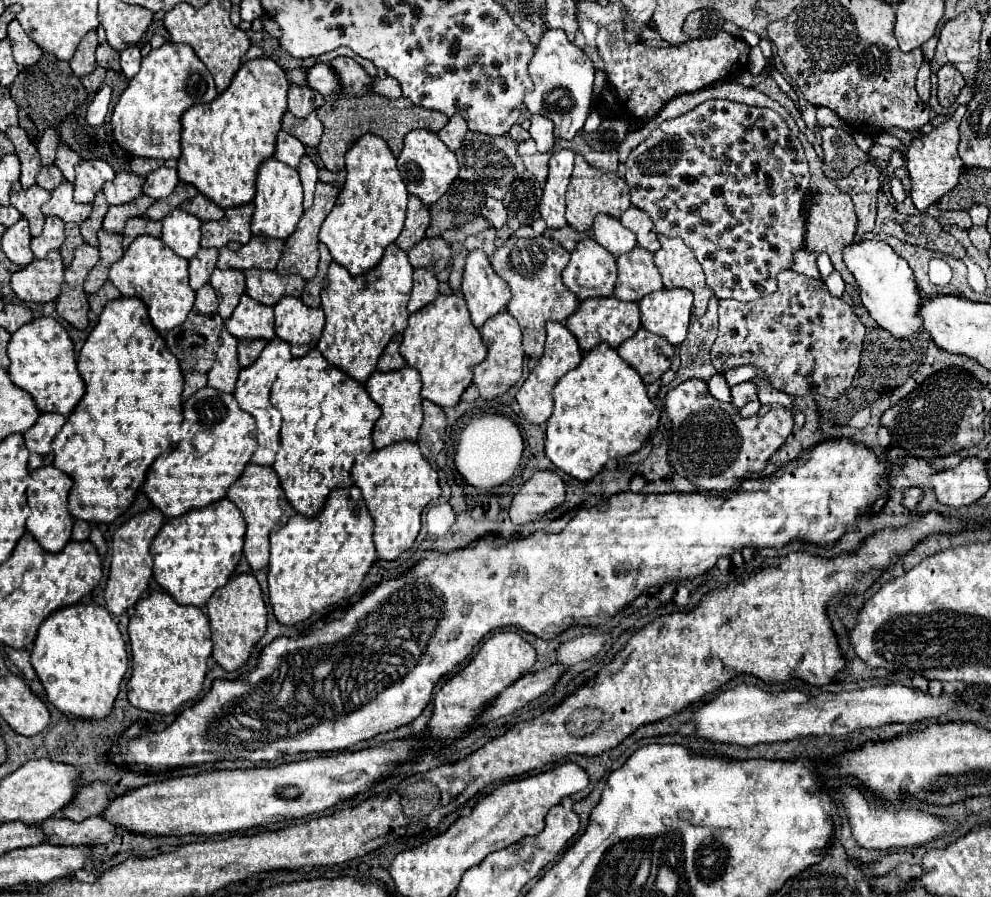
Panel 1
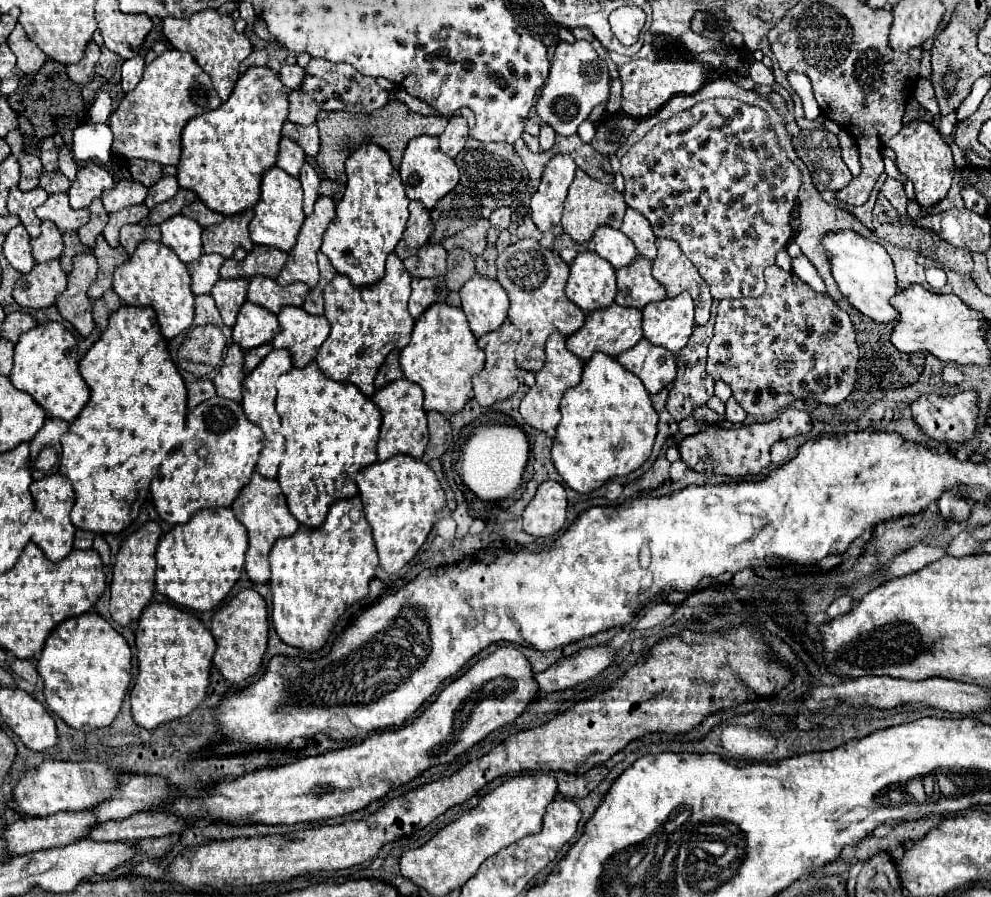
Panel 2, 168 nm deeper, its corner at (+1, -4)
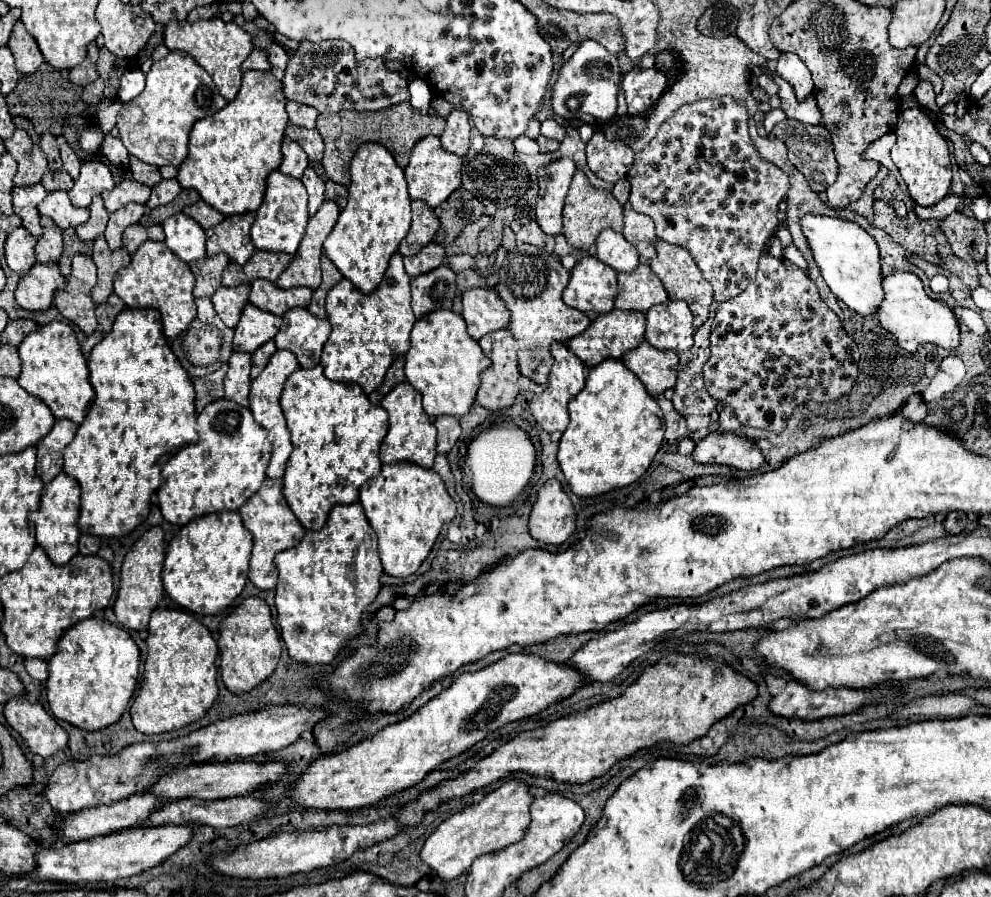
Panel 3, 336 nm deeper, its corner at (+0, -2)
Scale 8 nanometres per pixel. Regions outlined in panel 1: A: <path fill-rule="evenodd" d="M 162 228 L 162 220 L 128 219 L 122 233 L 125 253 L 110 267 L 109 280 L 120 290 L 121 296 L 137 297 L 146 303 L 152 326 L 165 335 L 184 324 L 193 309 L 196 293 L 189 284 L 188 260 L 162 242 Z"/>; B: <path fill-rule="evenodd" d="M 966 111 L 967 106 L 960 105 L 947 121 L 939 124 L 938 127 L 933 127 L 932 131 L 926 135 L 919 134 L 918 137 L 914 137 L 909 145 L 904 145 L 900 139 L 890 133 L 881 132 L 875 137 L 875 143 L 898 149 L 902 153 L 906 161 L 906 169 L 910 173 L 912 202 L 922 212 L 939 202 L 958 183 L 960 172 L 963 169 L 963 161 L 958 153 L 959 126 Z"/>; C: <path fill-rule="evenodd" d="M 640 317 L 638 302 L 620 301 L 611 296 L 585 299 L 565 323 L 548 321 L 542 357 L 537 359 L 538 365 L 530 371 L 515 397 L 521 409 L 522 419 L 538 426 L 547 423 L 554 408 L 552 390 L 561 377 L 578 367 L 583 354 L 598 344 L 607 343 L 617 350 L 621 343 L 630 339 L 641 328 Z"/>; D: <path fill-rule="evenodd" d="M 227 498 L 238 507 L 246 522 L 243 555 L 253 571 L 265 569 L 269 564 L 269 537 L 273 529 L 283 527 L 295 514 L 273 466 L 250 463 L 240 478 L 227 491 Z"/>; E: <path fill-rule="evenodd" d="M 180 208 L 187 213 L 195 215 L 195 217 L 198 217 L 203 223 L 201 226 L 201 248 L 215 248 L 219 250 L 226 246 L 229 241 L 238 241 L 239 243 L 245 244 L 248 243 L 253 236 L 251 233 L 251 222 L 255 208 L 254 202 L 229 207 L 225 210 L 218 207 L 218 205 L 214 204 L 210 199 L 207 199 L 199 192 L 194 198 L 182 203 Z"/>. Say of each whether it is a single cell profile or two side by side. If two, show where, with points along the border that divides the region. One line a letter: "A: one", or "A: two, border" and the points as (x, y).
A: two, border (160, 238), (151, 235), (138, 236), (125, 250)
B: one
C: two, border (564, 323), (564, 326), (577, 340), (578, 346), (583, 353)
D: one
E: two, border (225, 210), (220, 218), (207, 220), (203, 223)

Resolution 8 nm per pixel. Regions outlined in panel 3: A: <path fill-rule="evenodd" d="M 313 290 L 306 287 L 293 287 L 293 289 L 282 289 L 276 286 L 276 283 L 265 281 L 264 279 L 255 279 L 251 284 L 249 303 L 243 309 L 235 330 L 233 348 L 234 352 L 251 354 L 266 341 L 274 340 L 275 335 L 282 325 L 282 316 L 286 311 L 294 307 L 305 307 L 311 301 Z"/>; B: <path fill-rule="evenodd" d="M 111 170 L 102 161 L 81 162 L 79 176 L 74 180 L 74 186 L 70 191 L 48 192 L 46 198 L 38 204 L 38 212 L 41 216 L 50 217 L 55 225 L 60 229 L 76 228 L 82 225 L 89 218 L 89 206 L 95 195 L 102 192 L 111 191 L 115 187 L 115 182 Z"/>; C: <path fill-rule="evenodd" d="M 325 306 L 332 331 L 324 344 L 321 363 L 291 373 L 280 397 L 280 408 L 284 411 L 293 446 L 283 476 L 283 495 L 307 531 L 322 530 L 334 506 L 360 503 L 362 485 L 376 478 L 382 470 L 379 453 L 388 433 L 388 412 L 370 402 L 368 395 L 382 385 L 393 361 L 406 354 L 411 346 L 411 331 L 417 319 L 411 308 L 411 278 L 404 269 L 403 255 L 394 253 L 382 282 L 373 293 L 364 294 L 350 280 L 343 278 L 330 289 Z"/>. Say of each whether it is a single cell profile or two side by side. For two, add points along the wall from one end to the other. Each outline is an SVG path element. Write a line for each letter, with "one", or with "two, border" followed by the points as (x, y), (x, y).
A: two, border (249, 302), (276, 314), (280, 318)
B: two, border (67, 192), (70, 201), (75, 206), (88, 208)
C: two, border (320, 364), (323, 374), (328, 378), (340, 382), (355, 383), (367, 395)

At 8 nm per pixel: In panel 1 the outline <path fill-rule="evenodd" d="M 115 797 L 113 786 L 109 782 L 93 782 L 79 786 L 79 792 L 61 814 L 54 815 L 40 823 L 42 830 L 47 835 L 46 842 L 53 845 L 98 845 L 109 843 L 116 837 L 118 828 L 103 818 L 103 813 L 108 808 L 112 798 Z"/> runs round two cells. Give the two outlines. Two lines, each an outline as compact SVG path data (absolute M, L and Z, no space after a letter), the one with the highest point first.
M93 782L79 786L79 792L61 814L72 821L82 821L89 817L103 816L112 798L115 797L113 786L109 782Z
M54 815L40 823L47 835L46 842L53 845L98 845L109 843L116 837L118 828L103 816L89 817L79 822Z

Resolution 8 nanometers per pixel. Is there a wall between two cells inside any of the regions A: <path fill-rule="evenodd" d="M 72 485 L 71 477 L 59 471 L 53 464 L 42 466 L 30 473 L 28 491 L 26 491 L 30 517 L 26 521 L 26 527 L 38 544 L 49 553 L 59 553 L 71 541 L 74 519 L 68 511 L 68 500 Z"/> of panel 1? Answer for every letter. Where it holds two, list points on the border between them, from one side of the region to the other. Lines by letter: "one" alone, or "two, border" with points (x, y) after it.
A: one

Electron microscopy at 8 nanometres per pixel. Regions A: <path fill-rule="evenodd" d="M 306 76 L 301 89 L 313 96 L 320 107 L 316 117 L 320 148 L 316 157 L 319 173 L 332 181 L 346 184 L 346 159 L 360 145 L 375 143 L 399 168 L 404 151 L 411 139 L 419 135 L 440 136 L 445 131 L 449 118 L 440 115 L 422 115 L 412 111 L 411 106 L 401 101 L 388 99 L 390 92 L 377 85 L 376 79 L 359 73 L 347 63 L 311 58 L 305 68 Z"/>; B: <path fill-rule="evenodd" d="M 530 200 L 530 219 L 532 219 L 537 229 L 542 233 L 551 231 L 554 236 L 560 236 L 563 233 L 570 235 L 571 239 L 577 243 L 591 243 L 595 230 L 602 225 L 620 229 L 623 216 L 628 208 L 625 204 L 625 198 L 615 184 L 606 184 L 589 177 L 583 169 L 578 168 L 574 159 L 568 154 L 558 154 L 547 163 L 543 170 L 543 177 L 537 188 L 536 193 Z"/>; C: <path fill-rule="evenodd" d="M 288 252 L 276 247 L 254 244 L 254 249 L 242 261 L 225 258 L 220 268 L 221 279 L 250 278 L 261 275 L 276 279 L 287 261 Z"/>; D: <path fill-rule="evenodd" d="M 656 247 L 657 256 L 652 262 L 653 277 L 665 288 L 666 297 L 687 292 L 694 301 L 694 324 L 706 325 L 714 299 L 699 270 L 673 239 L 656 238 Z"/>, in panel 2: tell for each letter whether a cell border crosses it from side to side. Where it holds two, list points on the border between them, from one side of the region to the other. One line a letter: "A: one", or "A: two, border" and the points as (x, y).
A: two, border (389, 100), (379, 108), (368, 113), (320, 110)
B: two, border (577, 167), (563, 202), (560, 223), (564, 232)
C: one
D: one

